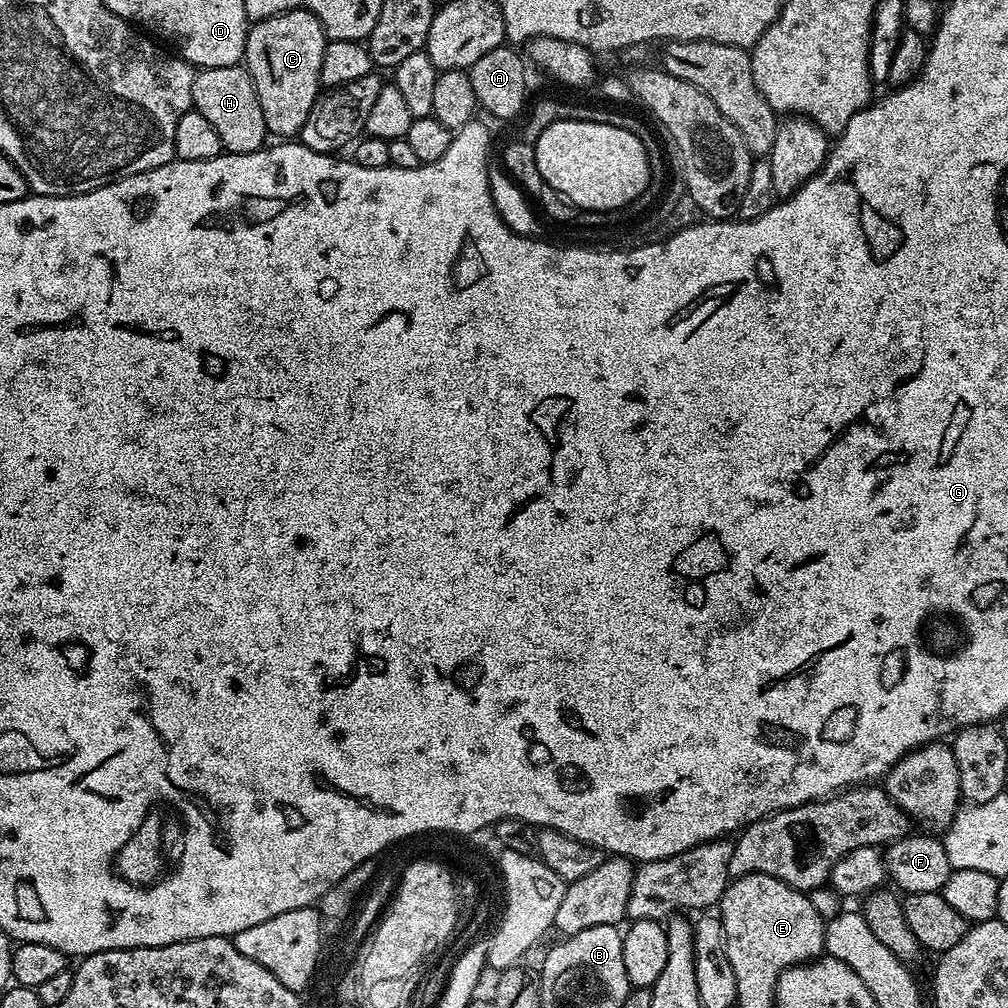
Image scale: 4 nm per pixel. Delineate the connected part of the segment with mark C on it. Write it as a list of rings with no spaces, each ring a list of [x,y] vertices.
[[[304,6],[292,8],[282,14],[274,14],[265,20],[257,20],[249,27],[243,63],[252,75],[254,90],[262,106],[262,118],[266,118],[266,126],[273,137],[296,138],[299,137],[302,126],[306,126],[306,118],[310,118],[310,110],[316,105],[322,92],[322,54],[328,42],[322,22],[318,22],[316,15]]]

